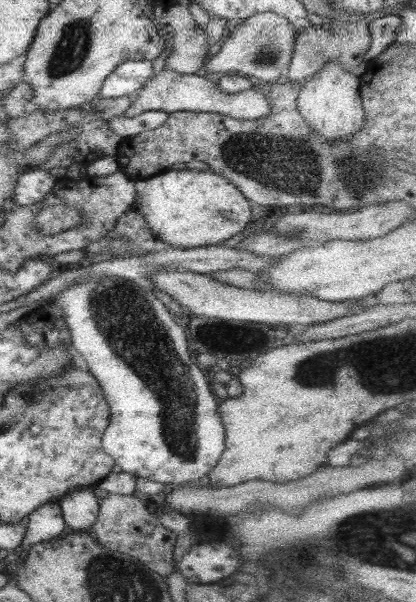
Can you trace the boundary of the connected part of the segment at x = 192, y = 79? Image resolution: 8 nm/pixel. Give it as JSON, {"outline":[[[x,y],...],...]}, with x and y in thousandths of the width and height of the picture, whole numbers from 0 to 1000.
{"outline":[[[392,113],[341,146],[325,153],[322,164],[305,166],[310,178],[300,181],[298,194],[327,194],[346,184],[387,184],[397,189],[418,184],[452,184],[476,188],[529,188],[558,198],[625,198],[647,188],[647,169],[637,166],[637,154],[623,138],[589,151],[548,156],[526,150],[524,143],[471,123],[440,125]]]}

